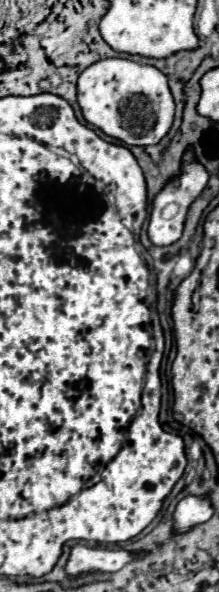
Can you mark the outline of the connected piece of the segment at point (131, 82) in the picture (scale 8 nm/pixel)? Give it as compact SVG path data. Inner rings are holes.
M102 59L84 69L78 77L78 105L84 119L104 131L106 135L120 139L126 145L156 145L170 129L174 119L174 99L168 89L168 79L152 65L142 65L130 59Z

